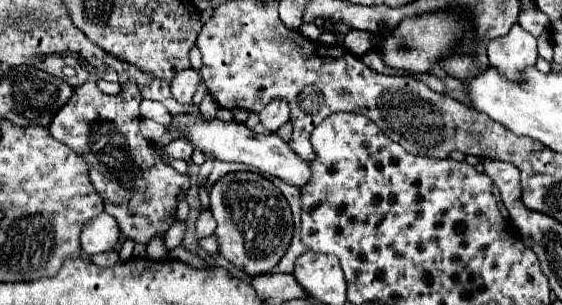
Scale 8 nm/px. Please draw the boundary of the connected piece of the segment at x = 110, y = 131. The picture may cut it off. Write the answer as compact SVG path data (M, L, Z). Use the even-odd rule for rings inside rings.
M85 82L73 92L71 100L53 118L49 132L53 138L57 138L59 142L67 144L77 154L87 158L91 170L91 182L105 200L105 212L117 218L121 234L133 242L149 244L153 236L165 236L169 226L177 220L177 202L179 202L177 196L189 190L189 176L179 174L175 168L161 162L161 158L155 152L155 144L143 138L139 130L141 122L139 104L141 104L141 92L137 84L123 84L123 92L119 96L109 96L103 94L95 82Z

